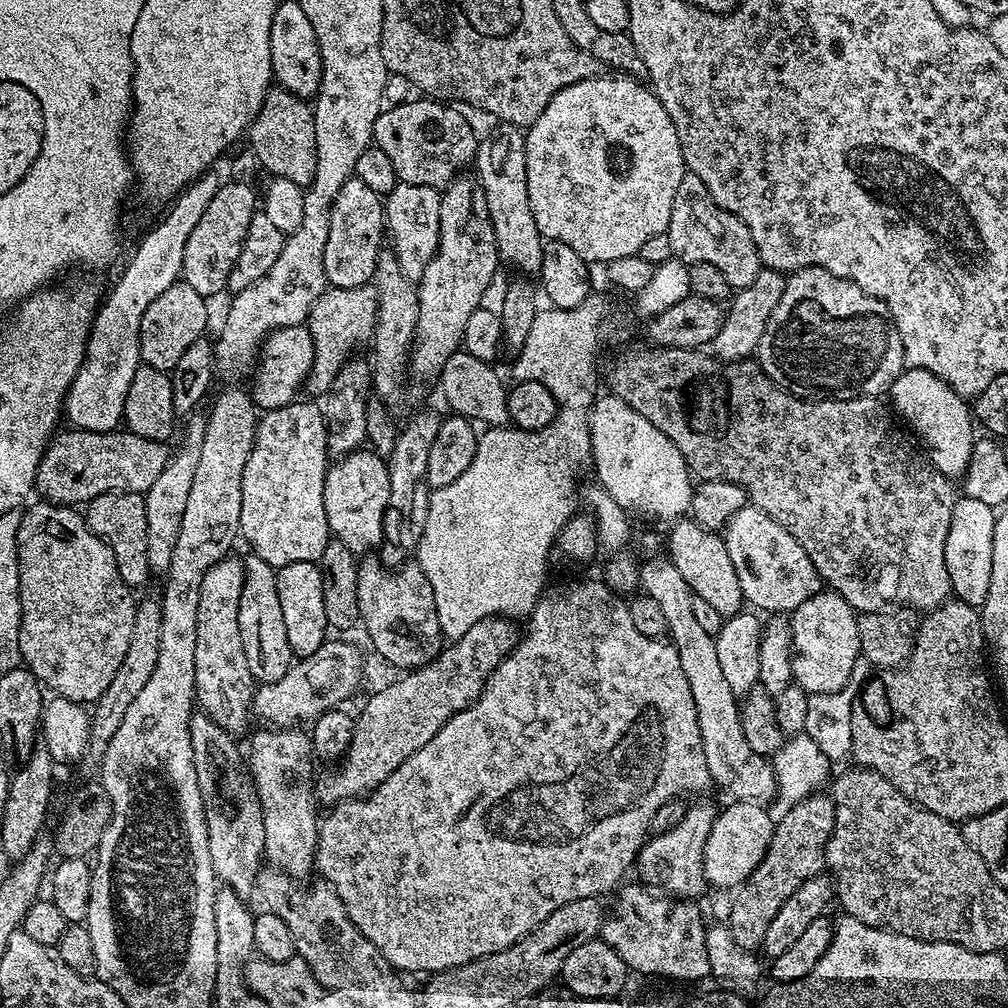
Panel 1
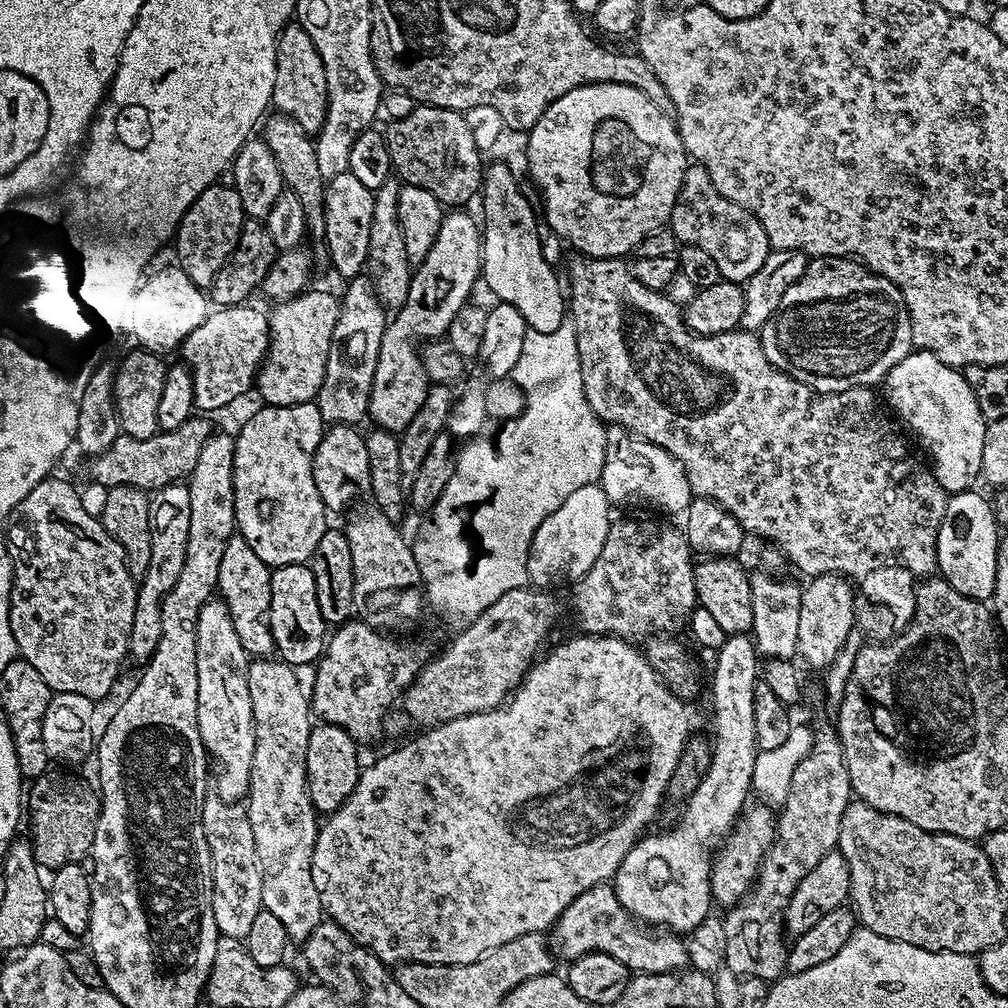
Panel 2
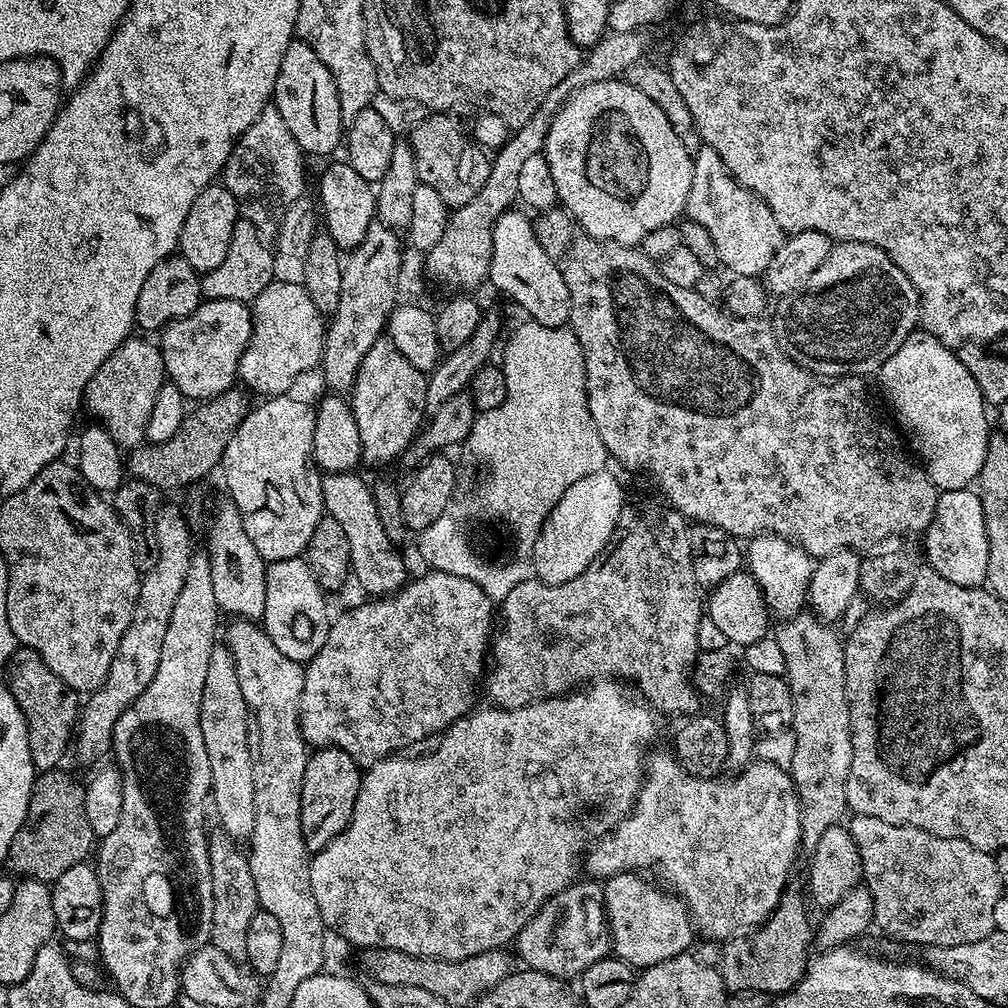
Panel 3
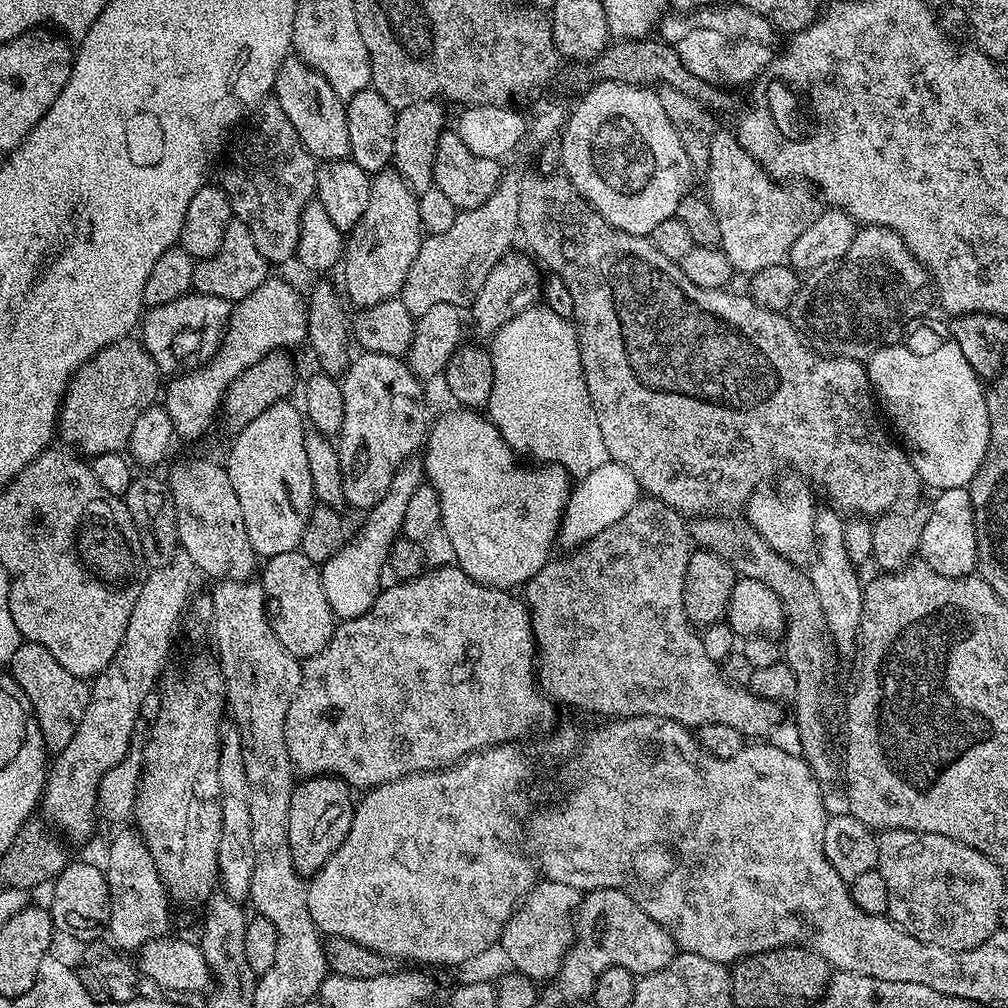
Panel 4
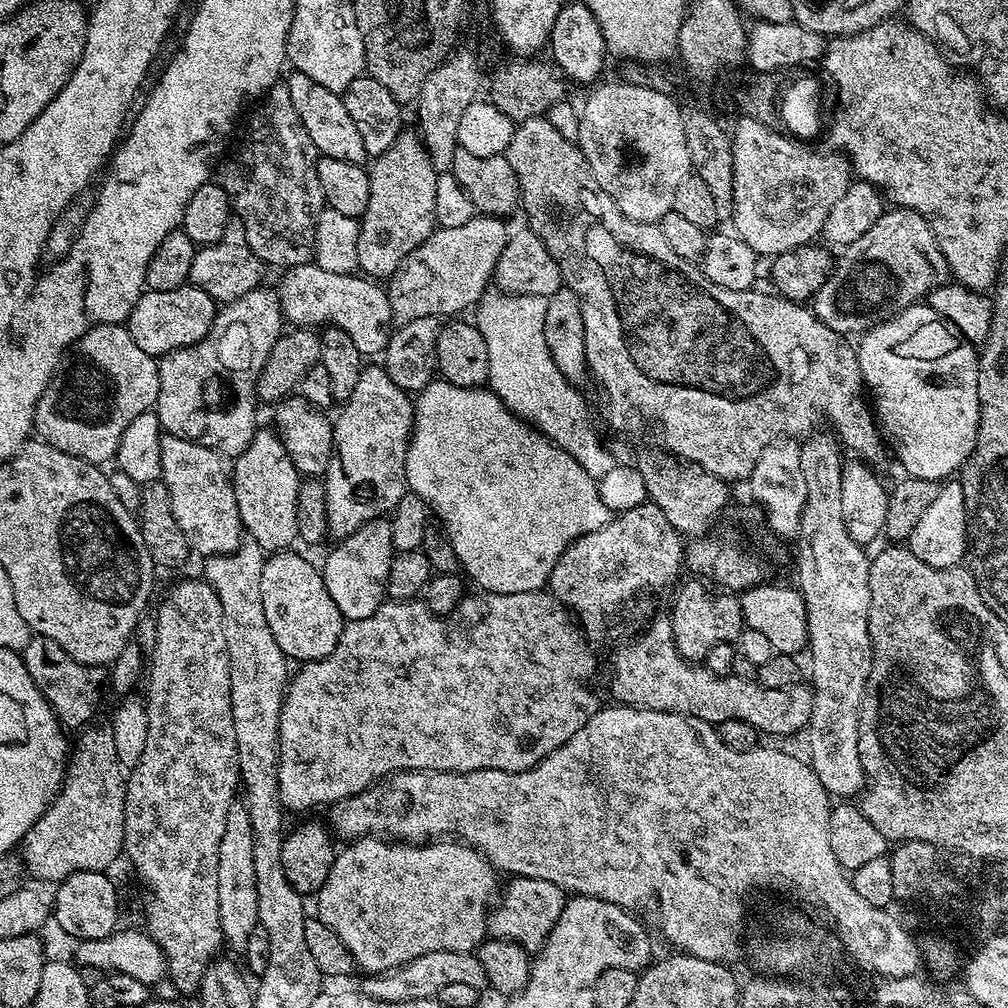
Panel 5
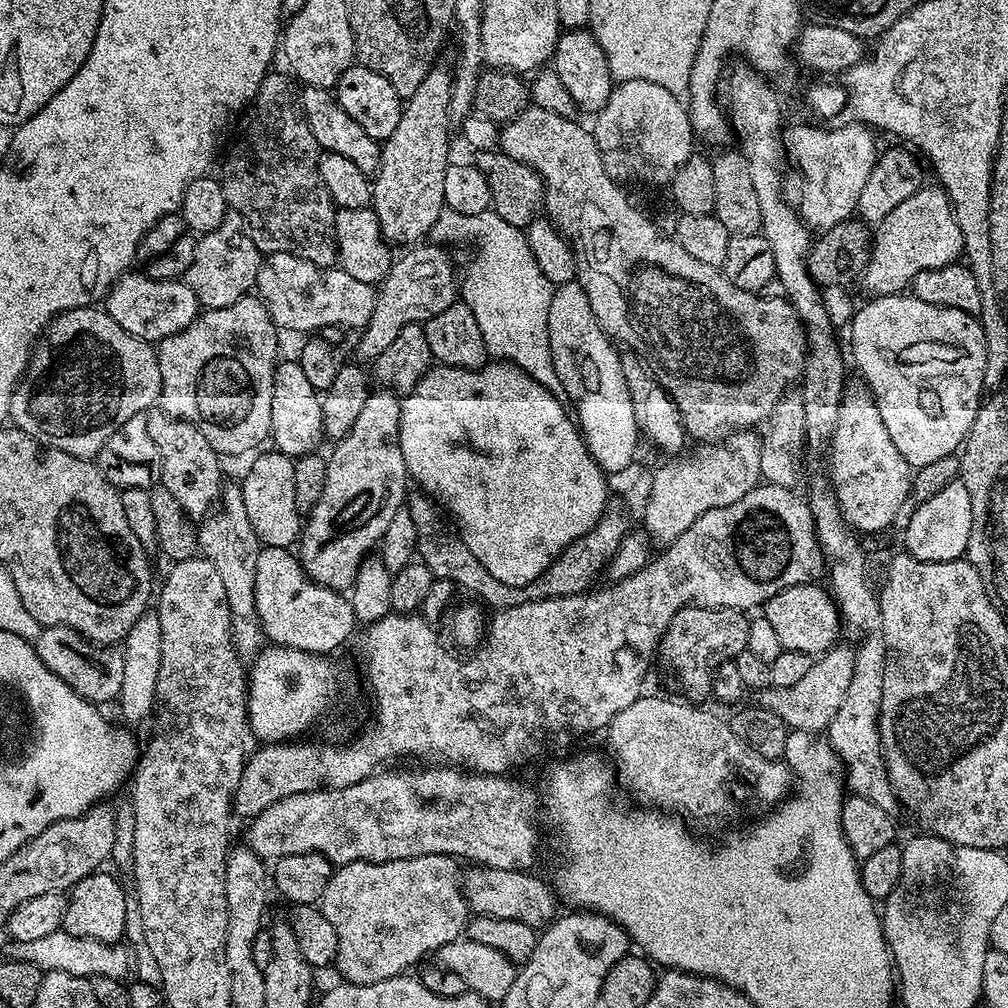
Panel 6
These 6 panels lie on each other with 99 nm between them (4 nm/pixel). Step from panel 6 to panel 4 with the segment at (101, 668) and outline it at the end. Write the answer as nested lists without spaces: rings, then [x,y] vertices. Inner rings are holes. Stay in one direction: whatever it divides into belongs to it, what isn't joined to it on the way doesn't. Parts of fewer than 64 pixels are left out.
[[[21,642],[18,650],[14,650],[10,674],[14,682],[22,686],[22,694],[30,698],[30,706],[42,730],[45,749],[52,754],[66,750],[70,738],[74,738],[74,730],[78,730],[78,725],[82,723],[82,714],[86,714],[92,693],[89,681],[70,674],[70,670],[66,670],[66,666],[62,666],[62,662],[58,662],[58,658],[46,650],[46,646],[27,642]]]

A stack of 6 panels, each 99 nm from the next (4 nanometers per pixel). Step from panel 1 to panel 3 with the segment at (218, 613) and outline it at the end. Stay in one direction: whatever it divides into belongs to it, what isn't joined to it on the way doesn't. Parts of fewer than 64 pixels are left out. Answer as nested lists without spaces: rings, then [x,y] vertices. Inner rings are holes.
[[[217,646],[210,654],[206,686],[202,686],[200,725],[202,742],[206,742],[206,754],[210,758],[210,804],[211,807],[216,807],[219,827],[232,840],[251,841],[254,834],[254,766],[252,743],[248,737],[250,717],[246,698],[242,698],[242,690],[238,686],[234,658],[226,646]]]

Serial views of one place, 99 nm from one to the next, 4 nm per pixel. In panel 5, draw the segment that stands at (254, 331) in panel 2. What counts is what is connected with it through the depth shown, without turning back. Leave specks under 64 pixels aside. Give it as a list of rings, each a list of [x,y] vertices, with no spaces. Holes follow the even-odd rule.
[[[191,286],[162,290],[161,292],[144,291],[138,298],[134,310],[128,315],[126,327],[130,338],[138,342],[141,350],[157,358],[186,346],[194,346],[206,336],[218,311],[217,301]]]

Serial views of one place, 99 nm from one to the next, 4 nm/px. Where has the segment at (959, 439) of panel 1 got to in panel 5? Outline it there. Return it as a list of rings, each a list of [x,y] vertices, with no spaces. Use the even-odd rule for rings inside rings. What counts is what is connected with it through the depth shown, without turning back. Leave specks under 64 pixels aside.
[[[924,302],[912,304],[908,308],[897,312],[896,315],[880,321],[880,323],[863,333],[859,340],[860,369],[864,375],[867,391],[870,393],[871,403],[874,405],[875,419],[882,429],[887,443],[888,440],[892,443],[892,448],[896,451],[896,456],[900,459],[901,466],[908,471],[905,473],[913,480],[935,480],[937,482],[944,482],[949,478],[955,477],[972,457],[972,451],[976,448],[976,435],[980,425],[980,403],[978,402],[978,366],[980,365],[980,358],[977,345],[969,342],[958,330],[958,326],[954,326],[954,322],[942,318],[942,314],[938,314]]]

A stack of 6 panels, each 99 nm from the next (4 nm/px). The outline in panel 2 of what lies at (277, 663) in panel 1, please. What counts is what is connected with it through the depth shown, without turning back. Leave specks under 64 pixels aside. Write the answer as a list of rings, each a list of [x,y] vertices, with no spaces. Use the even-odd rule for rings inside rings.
[[[234,534],[222,553],[222,566],[218,566],[219,597],[224,600],[230,610],[230,619],[234,622],[234,630],[238,633],[238,642],[252,658],[268,658],[276,652],[274,634],[270,630],[270,578],[272,569],[254,550],[250,550],[250,542],[246,542],[239,534]]]

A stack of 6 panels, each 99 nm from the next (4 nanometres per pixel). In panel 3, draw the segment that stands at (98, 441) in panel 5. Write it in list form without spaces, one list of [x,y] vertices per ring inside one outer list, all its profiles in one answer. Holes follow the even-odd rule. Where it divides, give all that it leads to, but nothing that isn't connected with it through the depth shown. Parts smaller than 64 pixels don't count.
[[[129,338],[120,343],[118,350],[90,378],[82,404],[121,450],[133,450],[145,443],[146,422],[150,420],[154,398],[158,398],[158,390],[162,390],[165,382],[164,359],[159,347],[153,341],[151,344],[148,340]]]

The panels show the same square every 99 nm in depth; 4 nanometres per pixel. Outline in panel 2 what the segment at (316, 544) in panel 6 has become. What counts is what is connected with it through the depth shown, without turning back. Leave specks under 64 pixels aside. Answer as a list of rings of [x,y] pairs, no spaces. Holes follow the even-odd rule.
[[[468,210],[445,211],[442,226],[438,226],[438,238],[434,238],[434,246],[430,246],[430,254],[426,254],[422,263],[415,265],[406,302],[384,327],[382,350],[378,350],[378,366],[374,366],[374,386],[370,390],[368,416],[375,427],[388,432],[403,432],[406,426],[410,426],[410,418],[418,414],[422,402],[426,402],[430,381],[418,351],[420,336],[447,337],[450,322],[454,322],[458,310],[473,299],[472,291],[476,284],[478,288],[484,262],[484,238],[477,217],[475,220],[464,211]]]

